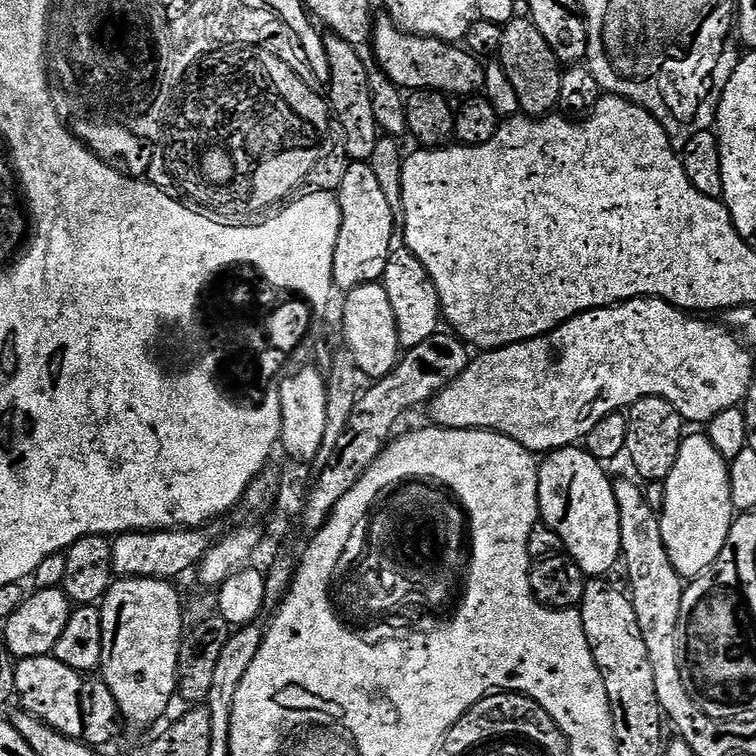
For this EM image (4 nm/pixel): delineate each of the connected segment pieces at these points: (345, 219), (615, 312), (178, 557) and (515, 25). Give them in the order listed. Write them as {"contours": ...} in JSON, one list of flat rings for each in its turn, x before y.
{"contours":[[[349,163,346,178,342,178,342,186,338,189,338,199,342,226,334,252,332,279,335,287,351,290,363,284,383,281,388,259,394,251,392,235,398,232,398,216,392,213,392,204,388,201,391,200,390,193,382,190,371,163]],[[641,298,638,300,627,300,625,304,618,304,611,308,595,308,589,312,578,314,572,320,568,320,560,328,555,328,553,332,548,332,545,336,539,336,533,340,524,340,521,344,511,344,505,348,494,348,484,350,473,359,472,364,453,384,446,390,438,393,430,402,432,408,431,423,438,428,477,428,487,432,497,432,503,436,514,438,523,448,528,449,533,454,547,454,557,452,560,448,571,448,587,441,588,435,613,412,627,410,634,402,642,398,662,398,668,400,673,406,683,414,685,421,692,420,700,426,707,425,708,421,715,418,731,408,743,405,748,398,748,389,753,387,752,380,752,356,747,352,749,349,743,343,739,344,727,327,719,326,715,328,712,324,707,324,707,319,697,318,689,314,683,308,675,308,667,300,657,300,655,298]],[[174,528,171,530,149,530,147,532,125,532,112,540,112,571,117,577,138,579,160,579,171,581,197,567,210,549,207,531,198,528]],[[517,18,504,25,504,38,500,47,498,63,504,68,506,78,510,78,510,86,514,86,514,94,520,103,519,111,528,118,544,118,557,111,560,95,562,94,562,80,564,74,560,60,550,50,550,42,542,38,542,30,534,26,531,18]]]}

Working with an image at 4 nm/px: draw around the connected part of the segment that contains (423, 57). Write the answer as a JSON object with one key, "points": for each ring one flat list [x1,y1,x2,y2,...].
{"points":[[384,14,381,17,372,29,370,48,376,51,377,62,388,71,387,79,397,88,442,92,459,98,471,97,483,89,486,68,471,52,447,40,405,32,391,16]]}

